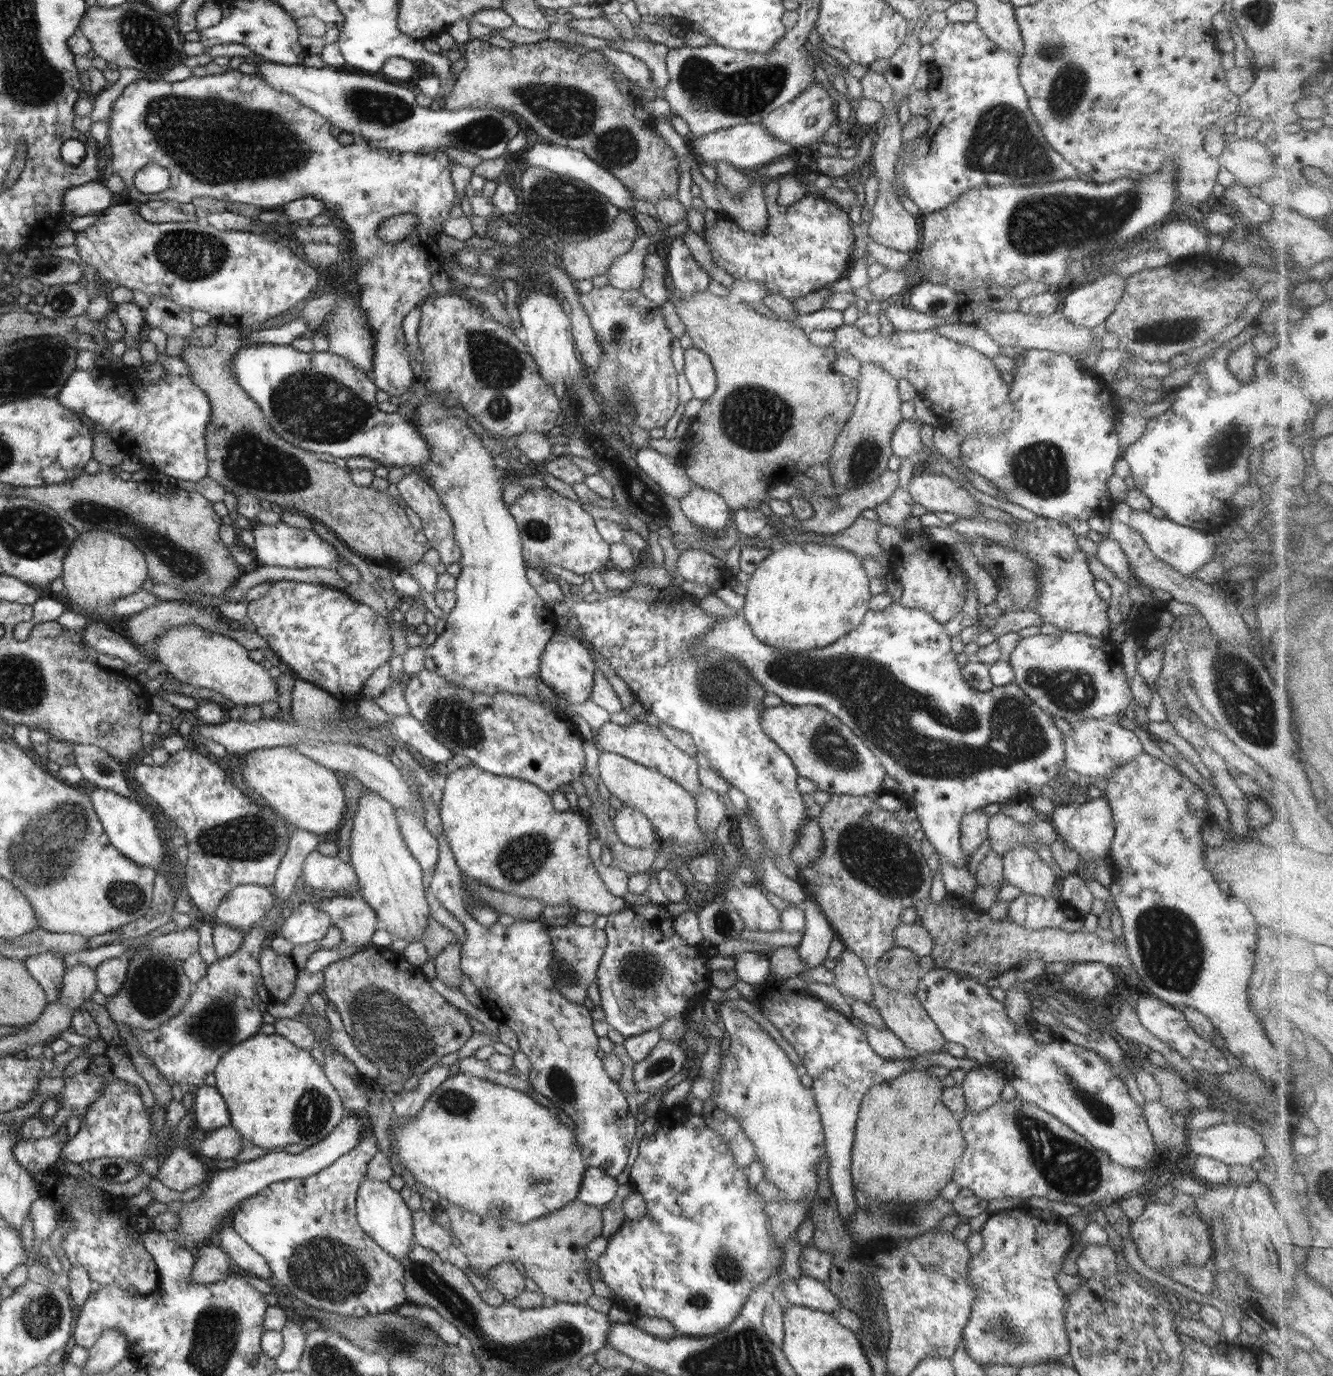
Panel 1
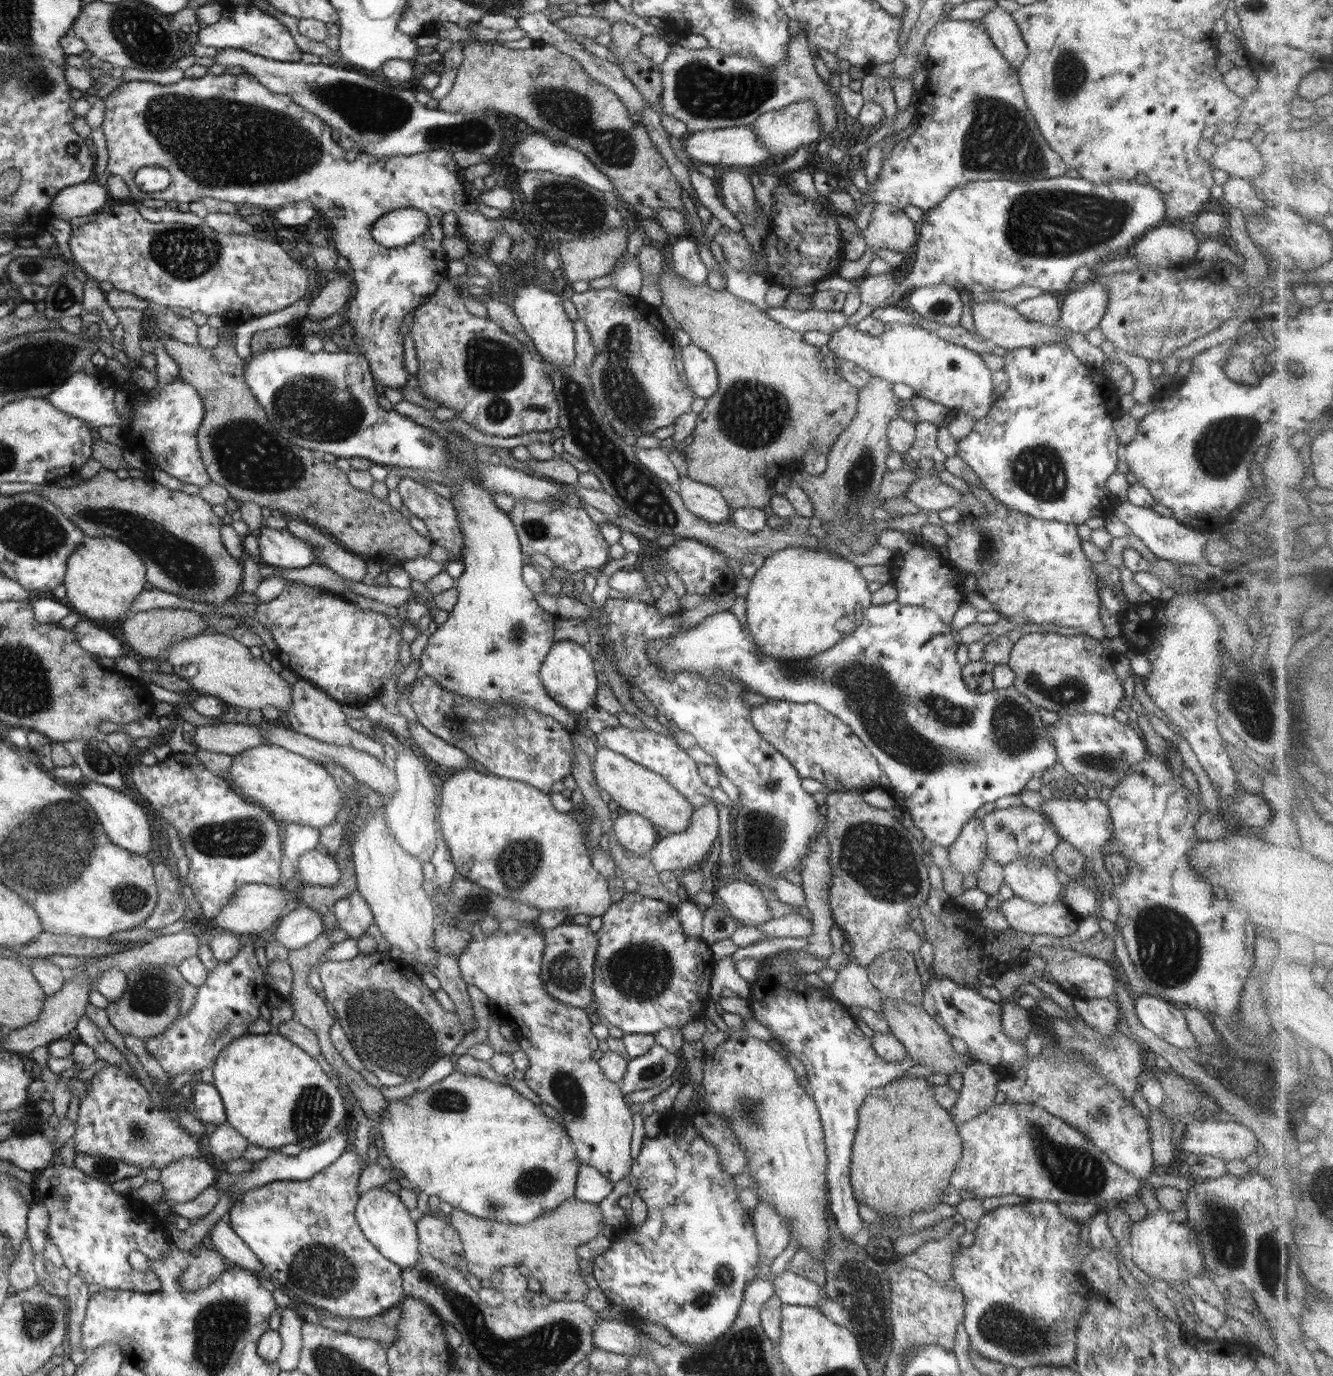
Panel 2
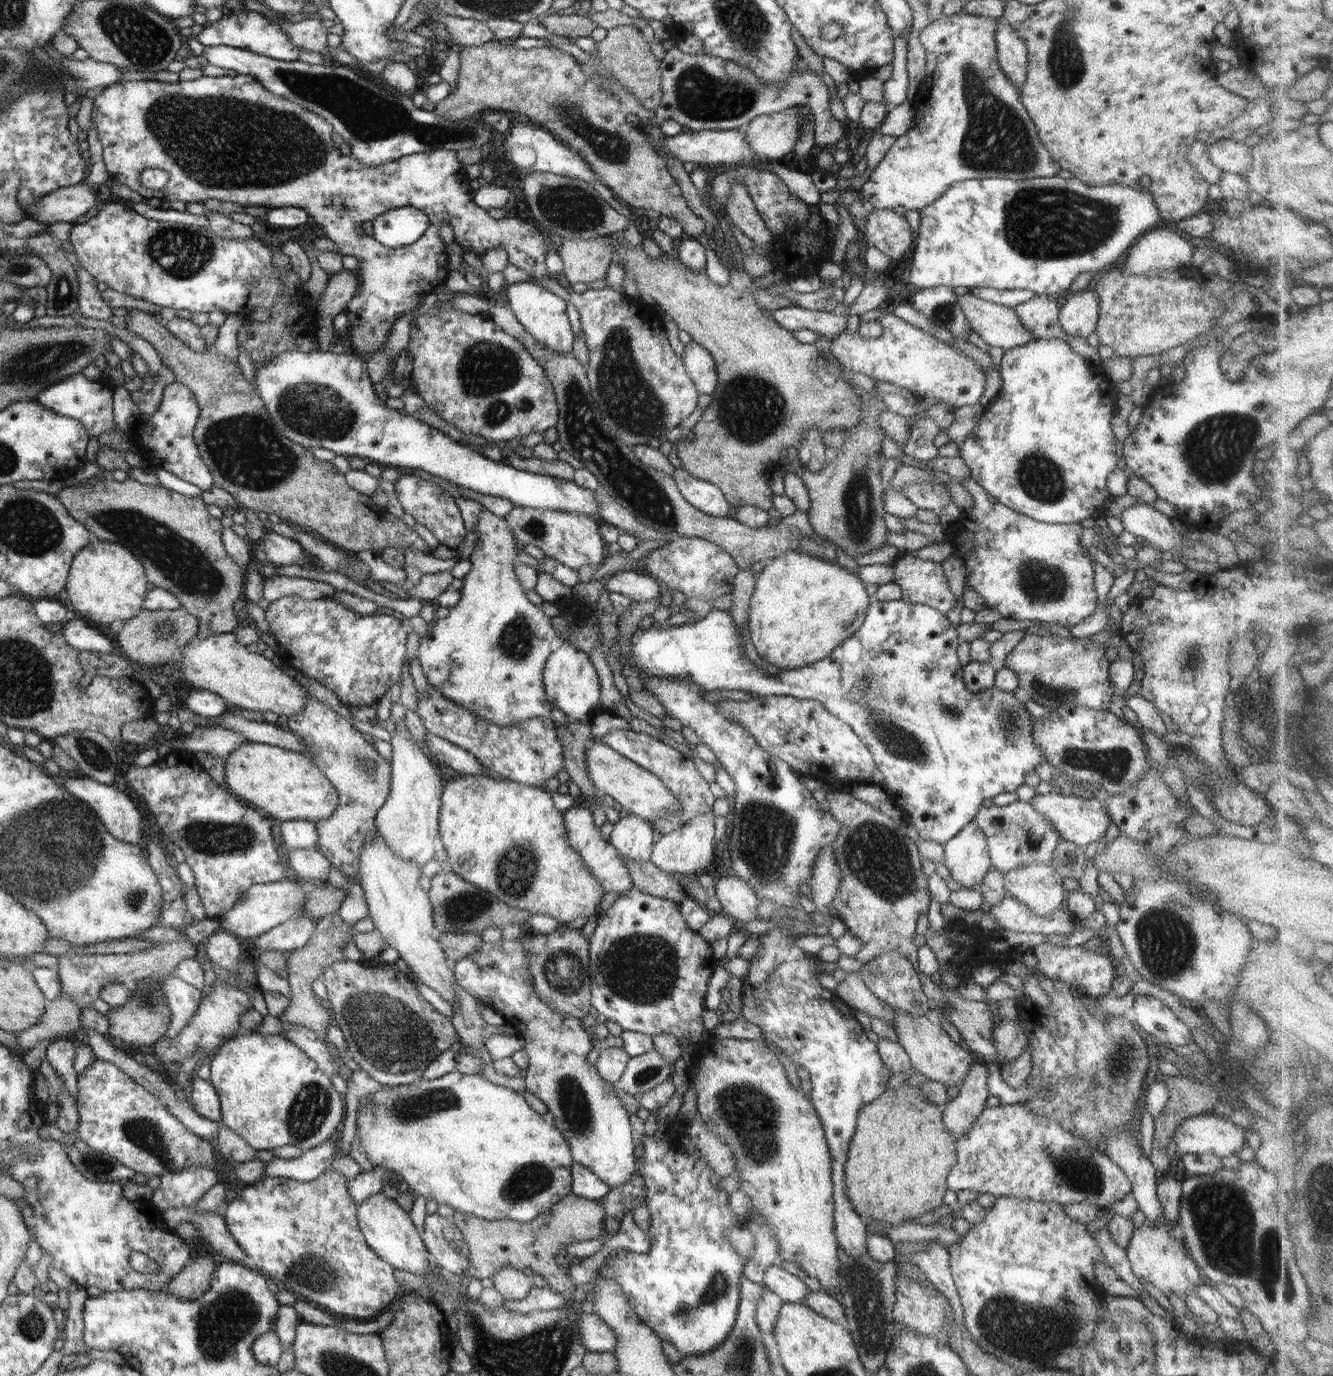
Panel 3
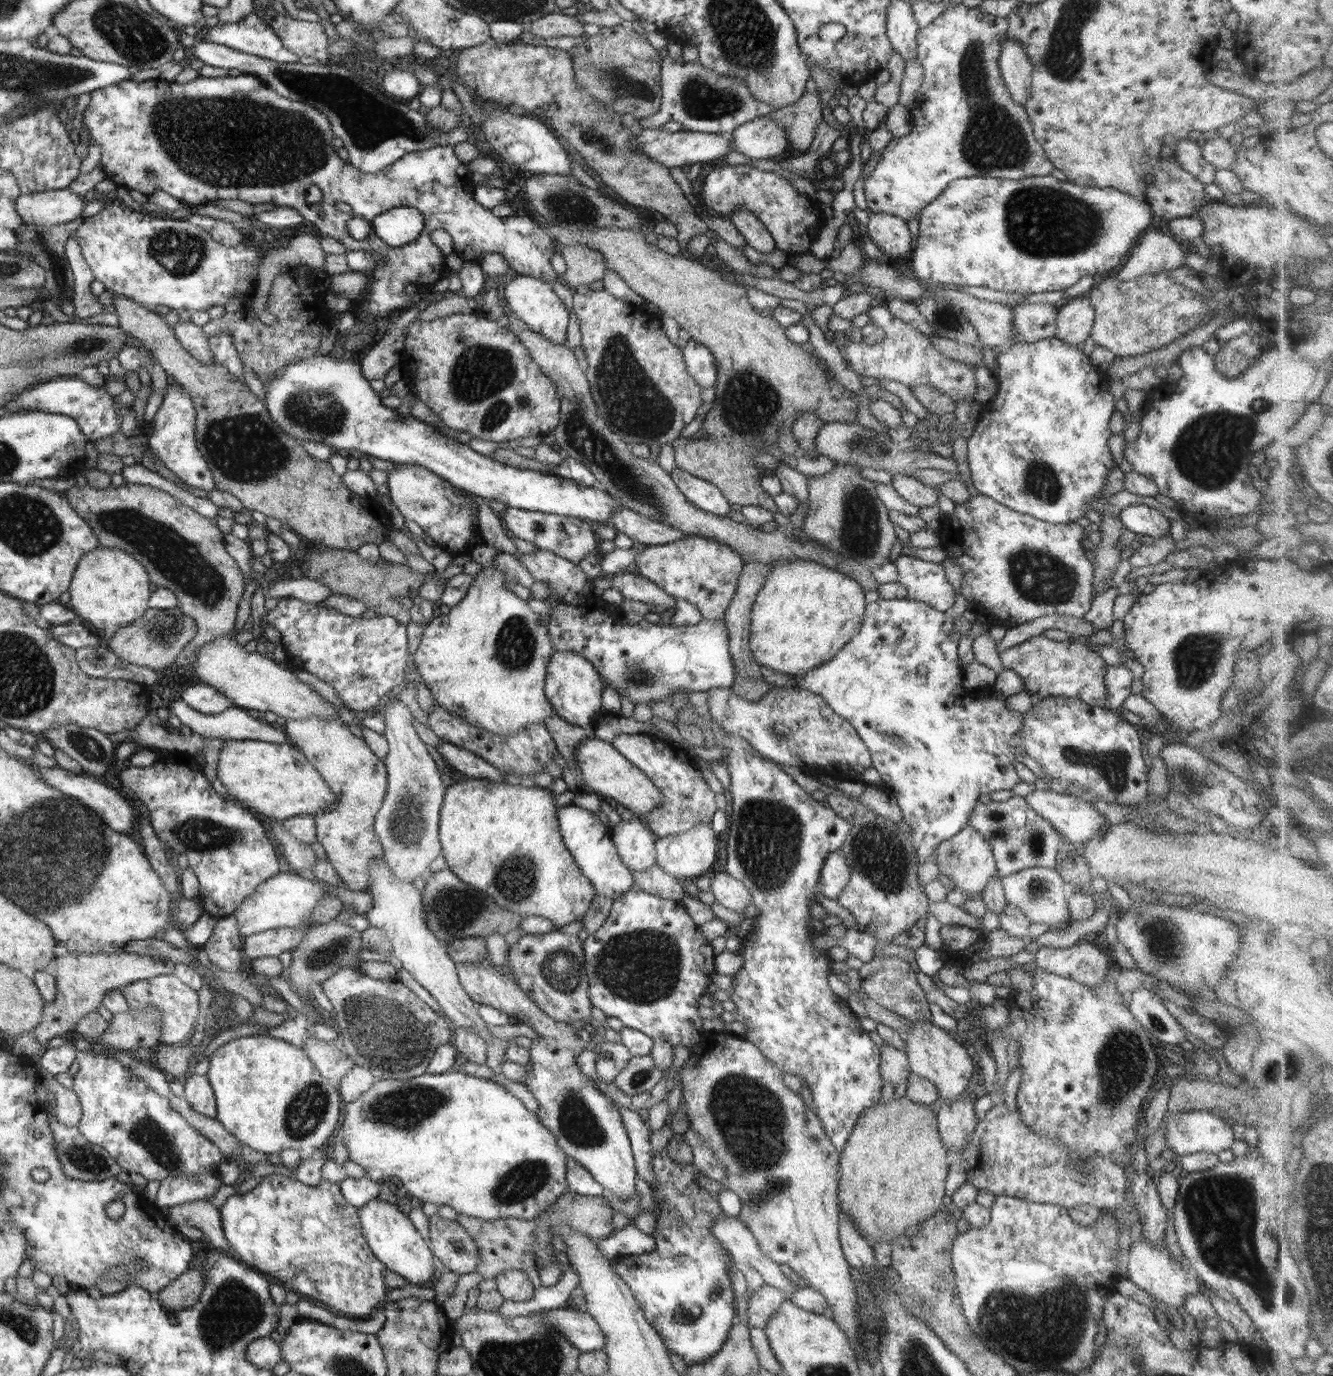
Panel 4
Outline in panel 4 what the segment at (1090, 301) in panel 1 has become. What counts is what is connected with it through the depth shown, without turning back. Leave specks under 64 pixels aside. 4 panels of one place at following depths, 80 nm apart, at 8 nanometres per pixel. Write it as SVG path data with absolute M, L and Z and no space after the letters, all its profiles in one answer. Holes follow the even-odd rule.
M1089 296L1069 298L1058 311L1055 337L1070 346L1080 347L1090 336L1094 319Z

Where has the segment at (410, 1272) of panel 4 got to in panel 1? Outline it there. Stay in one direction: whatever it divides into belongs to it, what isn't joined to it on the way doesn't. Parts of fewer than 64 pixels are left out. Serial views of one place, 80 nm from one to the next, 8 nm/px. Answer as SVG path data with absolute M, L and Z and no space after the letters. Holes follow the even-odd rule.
M367 1176L358 1187L357 1221L362 1230L374 1239L390 1256L398 1259L409 1256L412 1250L412 1212L400 1192L392 1190L387 1182L369 1180Z

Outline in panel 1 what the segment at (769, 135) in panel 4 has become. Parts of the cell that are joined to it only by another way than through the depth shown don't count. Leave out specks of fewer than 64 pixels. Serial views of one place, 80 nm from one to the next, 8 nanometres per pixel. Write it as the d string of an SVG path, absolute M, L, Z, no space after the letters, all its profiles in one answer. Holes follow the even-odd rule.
M814 82L808 91L786 105L769 112L760 123L764 125L768 133L777 138L778 142L787 142L793 146L794 150L810 151L818 144L818 140L828 128L838 121L837 113L832 109L834 106L835 102L830 98L828 91Z

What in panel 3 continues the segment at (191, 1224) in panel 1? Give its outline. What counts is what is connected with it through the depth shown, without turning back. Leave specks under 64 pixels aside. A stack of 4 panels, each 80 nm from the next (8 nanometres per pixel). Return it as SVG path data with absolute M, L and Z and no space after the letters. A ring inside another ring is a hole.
M330 1139L320 1146L304 1150L300 1157L294 1160L275 1156L272 1160L266 1162L263 1177L286 1177L296 1179L298 1182L312 1182L332 1165L338 1154L336 1144L337 1142L334 1142L334 1139Z

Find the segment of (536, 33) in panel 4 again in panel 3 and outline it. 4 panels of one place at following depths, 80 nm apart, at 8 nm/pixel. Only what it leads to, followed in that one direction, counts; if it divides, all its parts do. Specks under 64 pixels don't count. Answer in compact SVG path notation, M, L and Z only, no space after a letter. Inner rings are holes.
M554 11L540 17L540 25L546 27L548 33L558 37L576 39L578 37L590 37L594 29L600 28L583 13L560 16Z

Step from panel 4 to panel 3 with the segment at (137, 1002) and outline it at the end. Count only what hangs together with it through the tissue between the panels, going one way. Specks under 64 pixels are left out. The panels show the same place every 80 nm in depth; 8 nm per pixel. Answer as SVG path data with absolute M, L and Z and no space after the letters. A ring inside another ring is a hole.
M171 974L160 982L160 991L164 993L166 1006L169 1006L171 1014L164 1037L177 1038L198 1013L200 990L186 983L176 974Z

